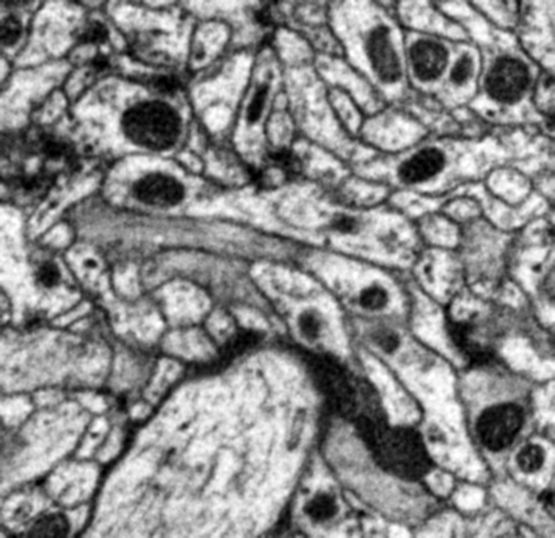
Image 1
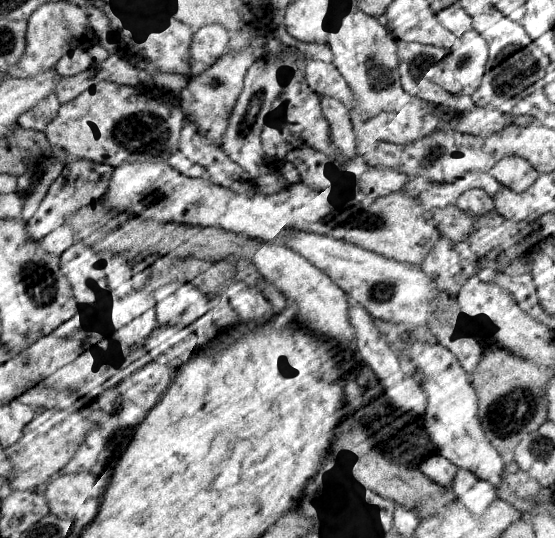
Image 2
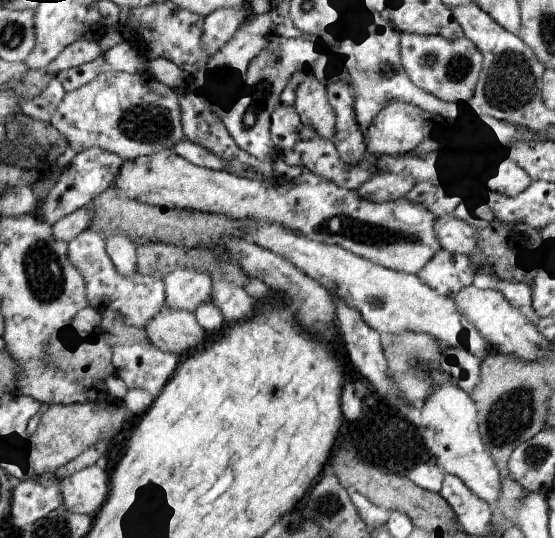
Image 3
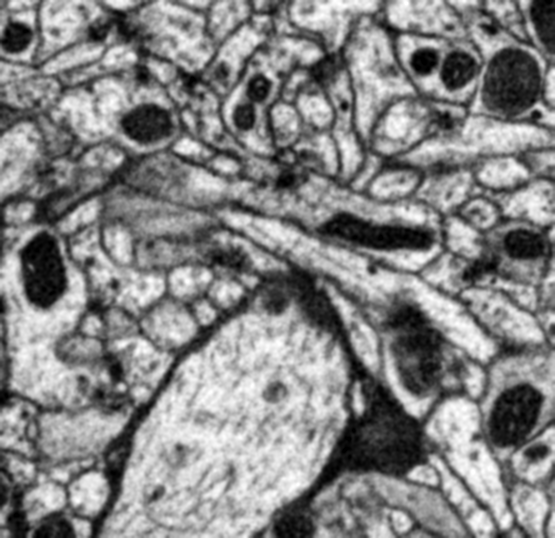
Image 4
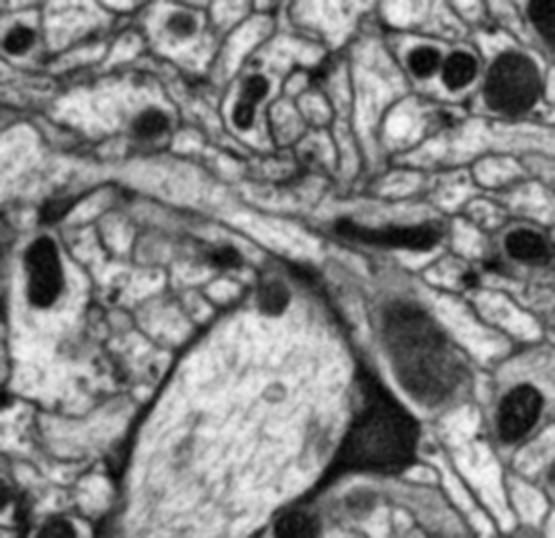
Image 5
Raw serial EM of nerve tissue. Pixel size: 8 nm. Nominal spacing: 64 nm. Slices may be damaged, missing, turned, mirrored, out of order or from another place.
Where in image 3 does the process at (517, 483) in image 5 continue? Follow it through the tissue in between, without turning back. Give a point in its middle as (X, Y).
(534, 512)

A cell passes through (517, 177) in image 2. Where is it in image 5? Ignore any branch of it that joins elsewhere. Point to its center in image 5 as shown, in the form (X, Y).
(494, 172)

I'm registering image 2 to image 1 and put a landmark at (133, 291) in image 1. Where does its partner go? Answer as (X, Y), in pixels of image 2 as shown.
(126, 300)

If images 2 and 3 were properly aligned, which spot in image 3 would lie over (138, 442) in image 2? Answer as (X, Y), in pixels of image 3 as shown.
(131, 451)

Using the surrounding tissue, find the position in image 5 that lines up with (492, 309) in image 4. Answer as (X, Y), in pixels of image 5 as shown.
(492, 309)

